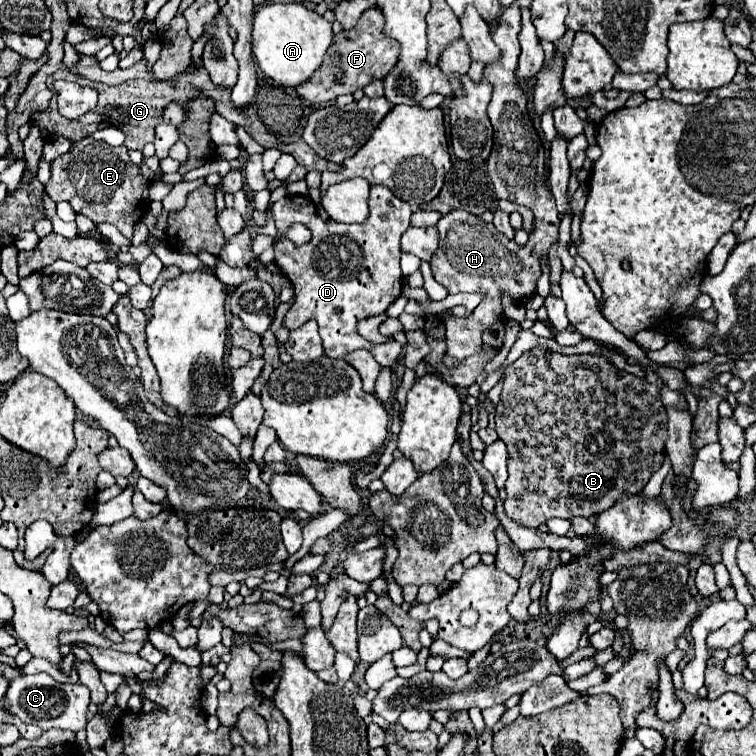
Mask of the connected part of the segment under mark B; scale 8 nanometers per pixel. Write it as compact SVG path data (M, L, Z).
M532 349L530 353L524 353L520 359L516 359L504 377L504 389L500 395L500 403L496 407L496 433L508 447L508 479L506 479L506 499L504 499L504 511L514 523L524 523L526 527L538 529L552 517L592 517L600 511L606 511L616 503L616 499L622 495L622 491L638 493L648 483L650 475L660 469L664 461L664 443L666 443L666 423L668 415L664 415L664 405L660 401L660 389L656 385L650 385L646 379L634 377L626 371L616 369L606 357L600 355L562 355L552 353L548 349Z

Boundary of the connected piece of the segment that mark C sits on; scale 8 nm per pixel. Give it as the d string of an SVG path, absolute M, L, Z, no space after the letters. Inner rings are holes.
M48 673L22 675L10 683L6 697L10 701L12 715L20 717L24 723L38 725L42 731L56 727L56 729L68 729L68 731L78 733L86 729L90 691L82 683L58 683Z

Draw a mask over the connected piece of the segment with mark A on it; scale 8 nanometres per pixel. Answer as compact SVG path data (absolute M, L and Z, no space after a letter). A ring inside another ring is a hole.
M270 3L260 7L254 13L254 57L260 69L278 85L284 87L298 87L300 83L308 81L314 71L320 69L324 63L324 55L334 41L332 23L320 17L316 11L304 7L302 3Z

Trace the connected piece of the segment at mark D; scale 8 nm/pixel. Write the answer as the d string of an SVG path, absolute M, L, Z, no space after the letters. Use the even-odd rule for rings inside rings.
M372 185L370 215L364 223L354 225L322 221L310 197L292 195L292 223L304 223L312 231L312 241L296 247L286 237L280 237L274 245L274 261L294 287L294 303L284 317L284 327L296 329L304 321L316 319L328 357L338 359L356 349L366 349L380 365L392 367L402 345L398 341L370 343L358 333L358 323L384 313L402 295L404 275L400 271L398 241L410 227L410 215L410 205L384 185Z

